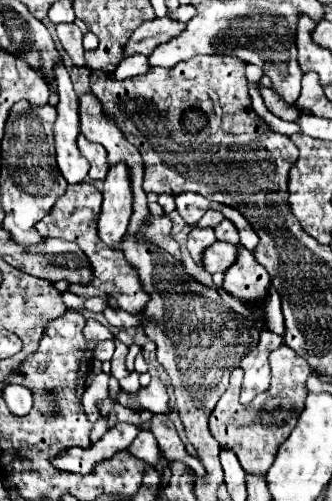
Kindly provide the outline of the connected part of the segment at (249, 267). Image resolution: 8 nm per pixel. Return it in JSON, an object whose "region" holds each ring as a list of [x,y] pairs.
{"region":[[[238,245],[238,261],[224,273],[222,289],[246,305],[260,305],[272,287],[268,271],[254,259],[252,251]]]}

